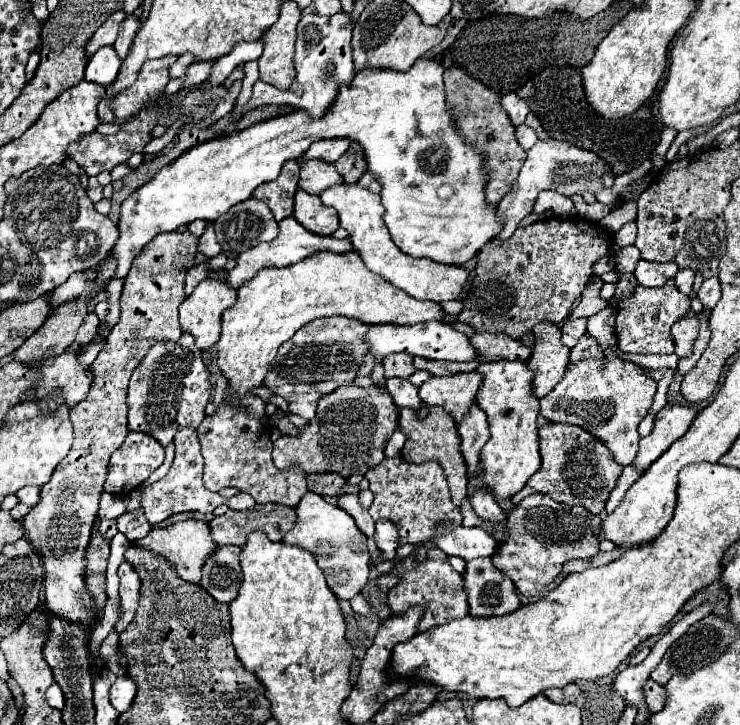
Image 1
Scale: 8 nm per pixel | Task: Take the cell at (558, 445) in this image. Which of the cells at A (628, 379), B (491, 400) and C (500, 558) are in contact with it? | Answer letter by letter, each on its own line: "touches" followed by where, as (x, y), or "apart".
A: touches (593, 436)
B: touches (539, 454)
C: touches (566, 504)

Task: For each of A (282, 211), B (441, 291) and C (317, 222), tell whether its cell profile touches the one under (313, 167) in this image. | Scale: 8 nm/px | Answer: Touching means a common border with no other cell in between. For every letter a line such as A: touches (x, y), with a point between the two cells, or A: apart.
A: touches (298, 175)
B: touches (330, 186)
C: touches (307, 191)

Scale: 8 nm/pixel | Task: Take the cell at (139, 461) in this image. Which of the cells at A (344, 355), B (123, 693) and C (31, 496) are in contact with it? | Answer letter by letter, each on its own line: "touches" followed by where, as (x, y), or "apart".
A: apart
B: apart
C: apart

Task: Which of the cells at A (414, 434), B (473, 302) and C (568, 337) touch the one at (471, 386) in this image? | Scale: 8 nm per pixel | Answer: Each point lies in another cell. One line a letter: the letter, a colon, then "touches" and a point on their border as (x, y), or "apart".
A: touches (443, 410)
B: apart
C: apart

